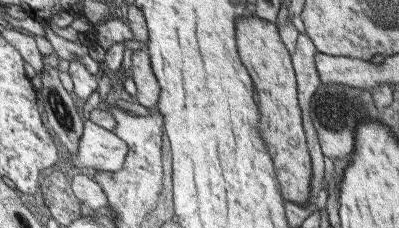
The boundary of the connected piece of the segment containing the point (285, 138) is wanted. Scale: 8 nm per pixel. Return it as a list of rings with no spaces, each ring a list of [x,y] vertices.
[[[256,16],[240,17],[240,25],[236,25],[236,45],[240,45],[240,57],[244,57],[244,65],[248,65],[248,73],[252,73],[252,81],[256,81],[256,95],[260,101],[260,137],[266,144],[268,153],[273,161],[275,178],[279,183],[280,193],[286,201],[302,206],[308,199],[310,185],[310,159],[306,151],[306,136],[302,131],[300,121],[300,106],[296,101],[296,81],[294,71],[290,67],[290,57],[276,29],[275,22],[269,22]]]

